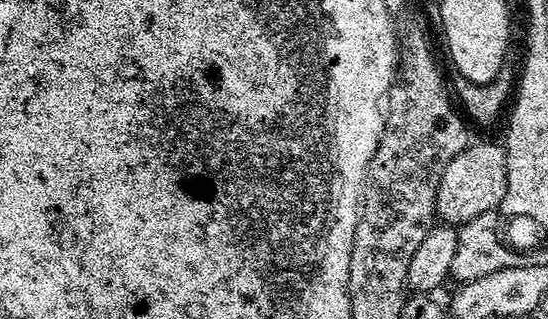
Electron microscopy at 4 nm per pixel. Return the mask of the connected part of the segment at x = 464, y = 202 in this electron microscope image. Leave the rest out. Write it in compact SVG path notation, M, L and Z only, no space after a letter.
M494 142L467 145L460 156L444 168L444 176L440 176L440 188L434 197L437 217L445 225L459 228L481 214L497 211L504 200L507 184L506 151L499 143L498 146Z

